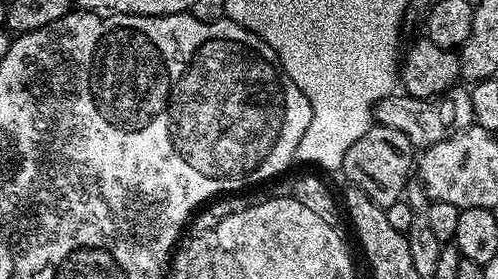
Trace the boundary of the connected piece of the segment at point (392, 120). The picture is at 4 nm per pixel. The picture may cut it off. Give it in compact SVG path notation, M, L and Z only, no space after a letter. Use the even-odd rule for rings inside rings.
M455 85L449 91L435 95L433 99L421 99L405 93L386 95L374 107L372 115L377 126L400 129L400 133L404 133L416 149L436 145L436 141L444 141L462 130L463 127L474 123L470 92L462 85Z

